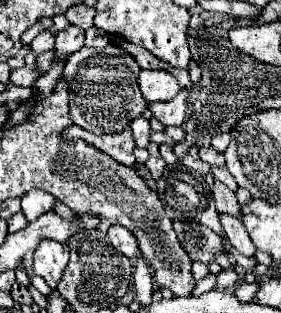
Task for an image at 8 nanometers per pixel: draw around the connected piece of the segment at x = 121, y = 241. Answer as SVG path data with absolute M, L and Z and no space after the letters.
M110 226L110 230L108 230L108 238L110 238L112 246L118 248L124 256L128 256L128 258L136 258L136 256L140 256L136 238L134 238L132 232L126 230L124 226Z

